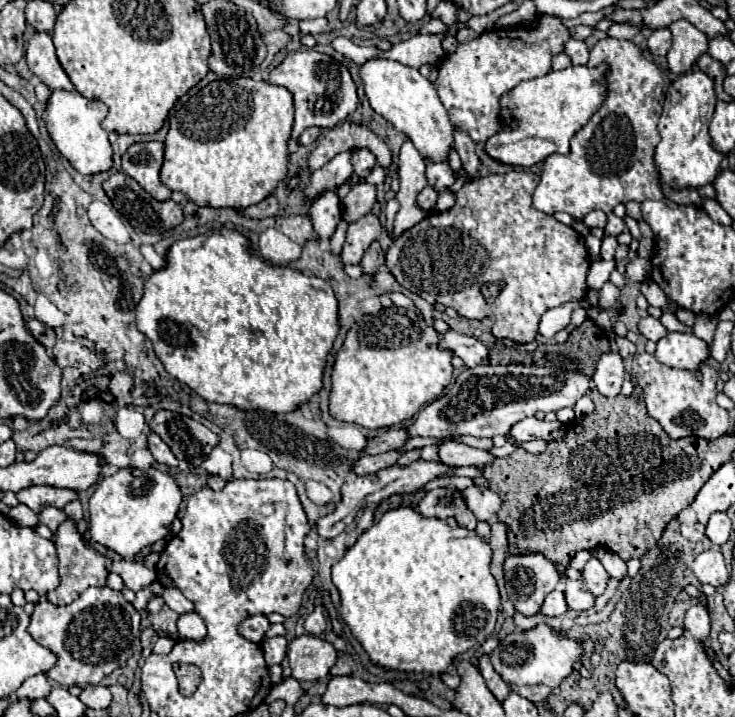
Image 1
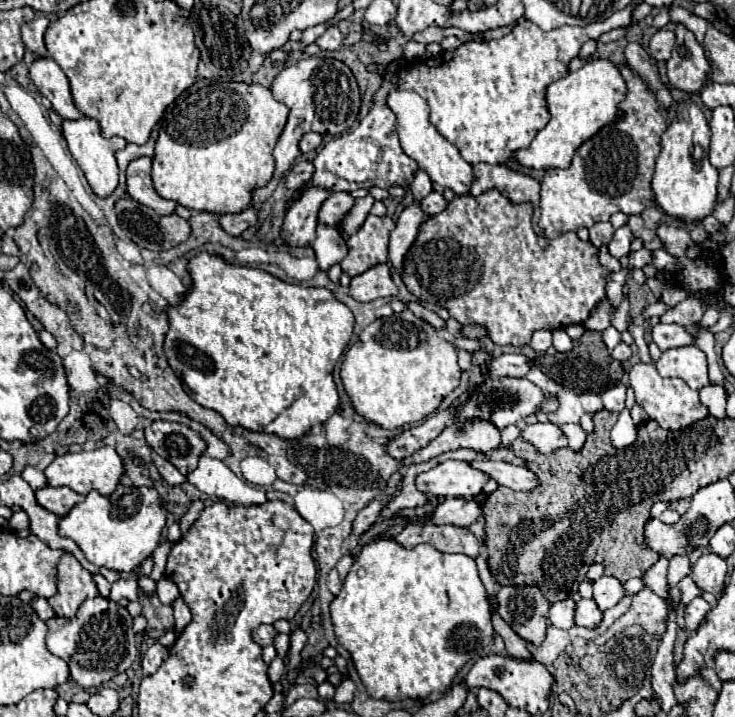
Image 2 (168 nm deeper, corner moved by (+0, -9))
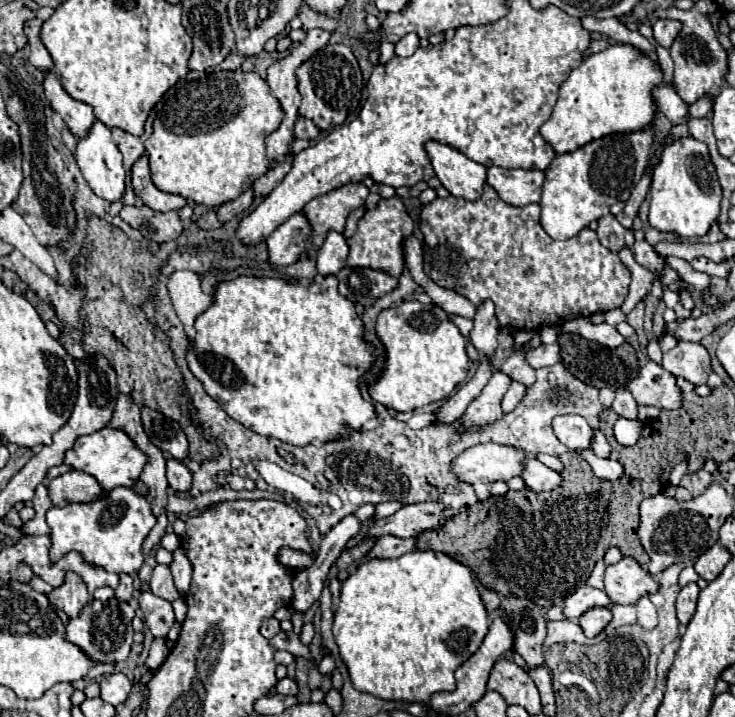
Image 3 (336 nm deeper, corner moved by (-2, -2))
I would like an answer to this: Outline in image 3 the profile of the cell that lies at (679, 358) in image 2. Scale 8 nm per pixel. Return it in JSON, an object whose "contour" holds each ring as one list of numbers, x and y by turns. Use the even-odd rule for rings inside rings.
{"contour":[[678,342,672,350,664,352,664,370,674,376,682,376,694,386,706,384,712,368,708,350,702,344,694,342]]}

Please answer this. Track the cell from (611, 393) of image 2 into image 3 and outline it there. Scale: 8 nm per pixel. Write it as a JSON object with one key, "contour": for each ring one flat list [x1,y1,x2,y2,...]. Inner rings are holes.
{"contour":[[620,390,614,398,612,410,622,416,622,418,630,418,630,420,638,420,638,404,634,402,632,394,628,390]]}

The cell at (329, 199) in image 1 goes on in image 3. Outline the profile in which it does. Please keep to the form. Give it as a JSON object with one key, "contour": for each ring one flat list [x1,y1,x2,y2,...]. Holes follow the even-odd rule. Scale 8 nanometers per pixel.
{"contour":[[328,232,322,248,316,256,316,268,320,276,336,276,344,266,348,258,348,246,346,238,338,232]]}

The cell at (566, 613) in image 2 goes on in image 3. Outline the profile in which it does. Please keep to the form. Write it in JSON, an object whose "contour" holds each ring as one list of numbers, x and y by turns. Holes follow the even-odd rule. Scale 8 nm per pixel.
{"contour":[[582,586,578,588,572,596,566,598,566,606,564,606,564,616,566,618,580,618,586,610,596,608,596,606,604,606,604,608,612,608,612,600,606,596,604,590,592,588,592,586]]}

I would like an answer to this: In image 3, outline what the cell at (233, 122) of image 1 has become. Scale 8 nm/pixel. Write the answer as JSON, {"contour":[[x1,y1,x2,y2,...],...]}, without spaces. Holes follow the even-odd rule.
{"contour":[[210,72,198,80,172,88,162,96,162,102,156,104,154,130,144,142,154,186,158,190,180,194,196,204,206,204,212,208,238,198,252,186,256,178,260,178,260,174,264,174,264,170,268,170,270,162,266,158,264,140,276,130,276,126,280,126,280,118,280,102,272,98,268,84,256,72]]}

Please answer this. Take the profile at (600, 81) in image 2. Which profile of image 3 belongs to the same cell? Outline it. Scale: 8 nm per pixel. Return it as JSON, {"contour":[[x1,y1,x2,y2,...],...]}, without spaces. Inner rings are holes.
{"contour":[[612,44,606,50,588,56,570,72,560,86,552,116,542,124,542,136,552,144,556,154,566,154,608,134,646,130,652,126,658,110,652,90,660,86,660,82,662,70,656,60,630,44]]}

